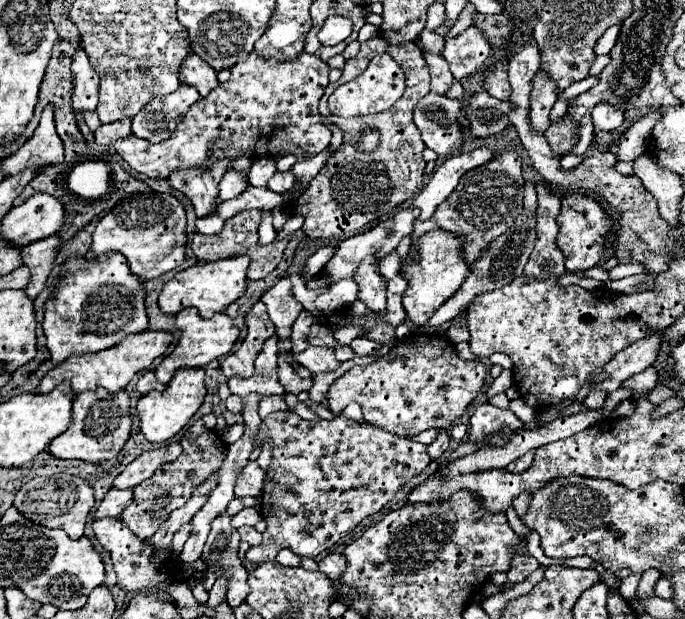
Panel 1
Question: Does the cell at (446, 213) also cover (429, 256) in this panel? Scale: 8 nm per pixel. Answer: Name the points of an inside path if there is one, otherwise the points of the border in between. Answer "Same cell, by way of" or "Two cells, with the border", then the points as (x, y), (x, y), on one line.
Two cells, with the border (413, 242), (416, 242), (424, 233), (436, 229), (444, 229), (444, 231), (456, 233), (456, 235), (463, 238), (464, 259), (471, 266)

